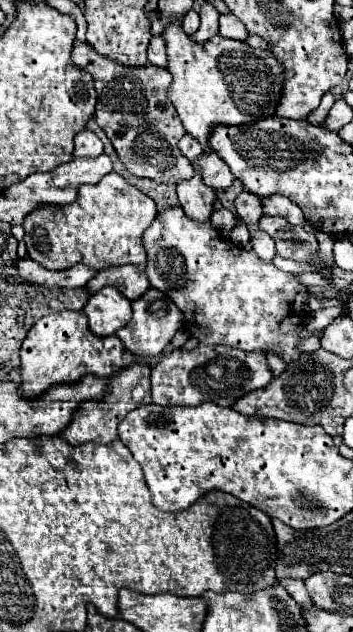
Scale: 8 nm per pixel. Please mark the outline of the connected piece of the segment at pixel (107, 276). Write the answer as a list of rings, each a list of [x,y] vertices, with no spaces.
[[[125,264],[125,266],[117,266],[117,268],[113,266],[113,268],[101,270],[87,284],[87,290],[93,294],[93,292],[101,290],[103,286],[115,286],[117,290],[121,290],[133,302],[149,290],[149,280],[147,280],[145,270],[141,270],[133,264]]]

